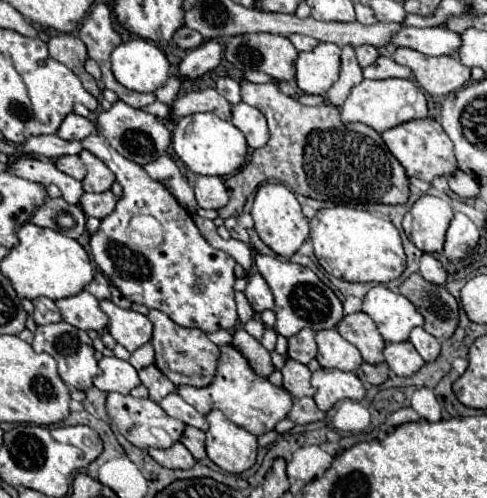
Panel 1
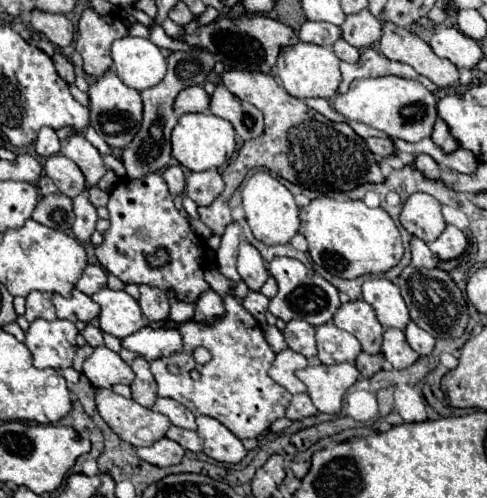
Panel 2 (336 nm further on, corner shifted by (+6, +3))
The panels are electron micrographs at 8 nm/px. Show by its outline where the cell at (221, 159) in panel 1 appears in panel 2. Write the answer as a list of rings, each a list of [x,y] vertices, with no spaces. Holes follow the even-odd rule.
[[[212,112],[184,114],[172,130],[172,156],[192,172],[224,166],[236,150],[236,132],[228,120],[220,120]]]

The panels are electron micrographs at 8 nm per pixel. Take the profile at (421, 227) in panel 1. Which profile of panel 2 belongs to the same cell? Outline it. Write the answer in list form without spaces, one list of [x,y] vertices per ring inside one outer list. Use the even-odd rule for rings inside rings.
[[[416,192],[406,200],[400,214],[400,224],[412,236],[418,236],[424,242],[432,242],[446,228],[446,222],[440,210],[442,210],[442,204],[434,196]]]

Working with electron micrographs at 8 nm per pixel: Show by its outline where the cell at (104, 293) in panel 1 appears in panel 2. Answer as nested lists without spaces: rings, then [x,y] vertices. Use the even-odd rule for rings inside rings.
[[[94,264],[86,266],[84,274],[80,276],[80,280],[78,280],[78,284],[76,284],[76,288],[78,288],[80,292],[88,294],[88,296],[96,294],[96,292],[102,290],[104,286],[106,286],[106,272],[104,272],[100,266],[94,266]]]

